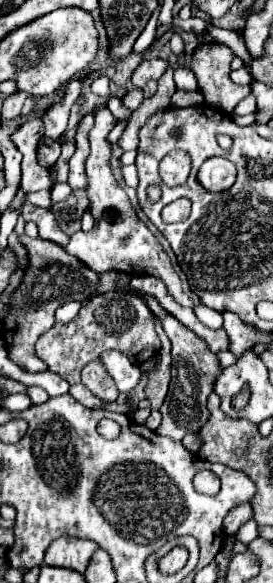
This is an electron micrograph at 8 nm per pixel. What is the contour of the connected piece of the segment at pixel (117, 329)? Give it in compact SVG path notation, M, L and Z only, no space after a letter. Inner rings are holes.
M114 292L100 294L82 304L78 316L68 324L54 324L48 332L44 332L36 342L36 356L46 362L48 370L62 376L68 384L80 382L80 370L96 360L104 350L120 350L126 352L132 364L140 366L142 362L156 356L160 350L160 338L154 330L154 314L146 306L146 302L130 292Z

